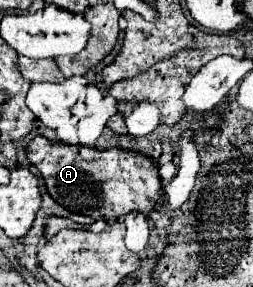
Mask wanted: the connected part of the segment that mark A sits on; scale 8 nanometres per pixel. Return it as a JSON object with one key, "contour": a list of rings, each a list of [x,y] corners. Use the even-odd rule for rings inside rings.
{"contour":[[[37,136],[29,142],[25,152],[29,162],[41,172],[47,192],[57,204],[61,204],[69,212],[87,214],[95,220],[103,218],[113,222],[131,210],[137,210],[147,216],[151,210],[155,210],[163,194],[159,172],[153,160],[133,150],[97,150],[87,146],[51,142],[45,136]]]}

